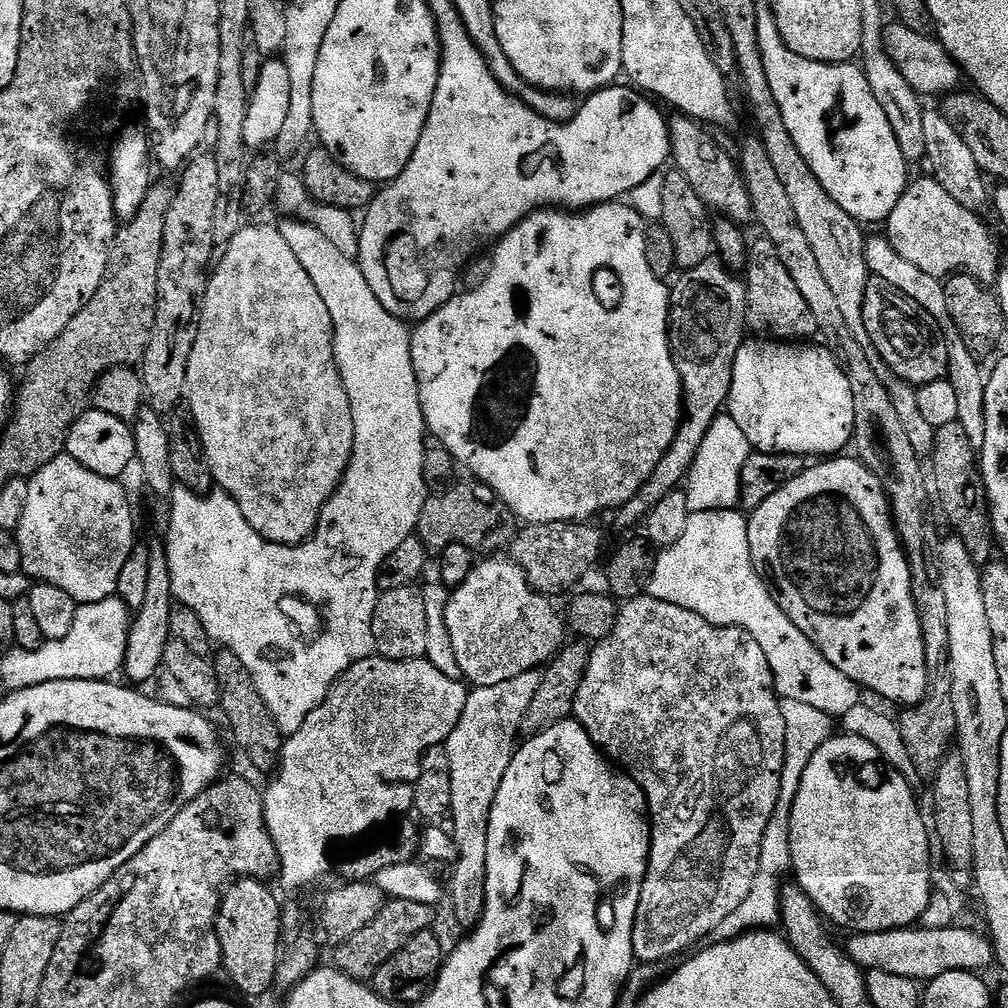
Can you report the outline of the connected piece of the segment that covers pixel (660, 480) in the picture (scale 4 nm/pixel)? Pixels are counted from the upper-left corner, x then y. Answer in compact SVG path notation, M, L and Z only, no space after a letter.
M713 258L702 262L698 266L687 269L683 273L684 281L677 288L673 287L670 292L670 327L668 340L672 344L672 357L674 366L680 375L682 390L684 391L684 415L680 422L680 429L670 442L670 450L654 466L654 474L640 487L640 492L634 498L630 498L625 504L621 504L615 513L616 524L620 528L632 528L636 523L643 521L651 512L652 508L666 494L677 491L685 483L688 471L698 458L698 450L706 438L712 423L721 415L722 409L728 403L732 375L734 374L734 362L740 349L740 345L746 339L746 310L748 309L748 286L743 279L740 280L733 269L725 266L719 259Z

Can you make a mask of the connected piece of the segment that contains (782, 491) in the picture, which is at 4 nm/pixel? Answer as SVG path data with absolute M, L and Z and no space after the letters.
M840 454L835 458L825 459L823 462L816 462L813 466L805 467L798 478L786 482L762 506L758 506L748 516L748 537L750 538L750 554L756 567L757 574L763 578L765 584L772 589L772 596L782 606L786 618L818 646L818 650L830 662L830 666L838 666L846 678L850 678L861 689L873 692L884 700L899 706L911 706L922 702L922 698L928 692L928 667L926 666L926 650L924 649L924 631L918 618L916 603L912 597L912 566L908 563L908 554L904 545L900 543L900 535L896 532L896 526L892 523L892 514L888 502L888 495L884 493L882 482L870 471L867 466L848 454Z

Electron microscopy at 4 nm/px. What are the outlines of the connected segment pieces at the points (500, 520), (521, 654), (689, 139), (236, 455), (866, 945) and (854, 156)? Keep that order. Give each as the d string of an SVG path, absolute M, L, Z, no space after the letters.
M471 482L472 484L457 483L455 487L449 489L448 492L429 495L428 501L424 504L424 509L420 515L420 526L418 535L420 541L424 543L425 548L429 550L443 550L446 546L454 546L461 544L470 549L470 551L480 554L485 548L486 553L496 554L499 548L507 549L515 540L518 531L518 521L516 515L506 506L506 502L502 502L502 498L498 498L498 494L494 494L494 490L490 490L490 486L479 482Z
M486 558L488 560L479 561L470 572L470 577L466 578L466 581L459 585L459 587L453 589L451 593L449 604L445 610L446 624L448 626L448 632L450 634L450 640L452 640L452 648L454 648L454 654L460 666L460 670L463 675L463 679L473 687L482 686L498 686L499 682L506 682L507 679L516 678L520 674L537 671L544 665L547 665L552 657L563 648L564 645L564 632L566 628L564 625L563 617L554 610L552 604L553 601L549 597L541 595L530 584L529 580L525 576L525 572L516 565L515 561L505 558L505 560L496 560L500 558Z
M676 114L668 120L668 137L672 143L670 153L671 163L675 171L681 172L690 186L698 190L713 213L721 214L725 219L732 220L741 226L751 225L754 220L750 190L740 173L739 163L711 136L709 129L701 121L693 120L691 116Z
M260 222L252 223L254 224L249 223L234 235L228 248L225 248L219 259L215 261L208 277L204 302L200 306L198 334L194 338L194 350L190 350L190 362L186 370L184 387L186 404L192 407L190 420L194 425L198 442L204 448L215 487L230 498L234 498L234 502L238 502L238 510L242 510L242 518L246 518L246 522L250 522L250 526L254 526L254 530L258 530L258 534L262 534L262 538L266 538L271 544L302 544L316 531L316 523L320 520L324 503L336 493L336 488L348 469L354 450L352 399L350 394L346 394L340 368L336 365L330 310L326 310L326 302L322 302L322 294L318 294L318 286L310 282L310 274L306 274L306 266L298 262L298 254L290 250L290 245L286 243L286 238L282 238L279 227L267 228L264 224L256 224Z
M913 926L911 928L895 928L889 932L858 932L849 935L846 951L848 957L859 968L863 968L865 973L882 970L882 974L899 974L901 978L910 978L917 982L927 982L951 972L984 974L988 967L993 967L994 953L991 939L983 931L980 932L975 932L972 928L959 928L959 926L951 928Z
M768 6L758 7L757 36L770 90L782 110L782 119L786 122L795 145L815 178L818 178L830 198L834 198L838 206L842 206L842 210L846 210L846 214L850 214L861 225L883 225L894 206L898 206L898 198L902 198L908 188L910 165L898 146L898 138L894 138L894 130L890 130L890 122L886 119L882 106L878 106L878 98L874 98L874 90L870 90L870 82L863 67L852 62L823 64L802 58L802 54L794 54L794 50L786 46L776 25L776 18Z

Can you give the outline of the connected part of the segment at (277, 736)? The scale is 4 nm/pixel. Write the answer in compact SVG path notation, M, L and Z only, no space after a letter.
M221 647L215 653L216 681L220 683L219 711L228 715L228 724L232 727L232 736L240 748L248 751L252 764L260 772L271 773L277 767L282 747L282 734L258 690L254 686L254 678L250 678L250 670L242 666L238 654L229 648Z

